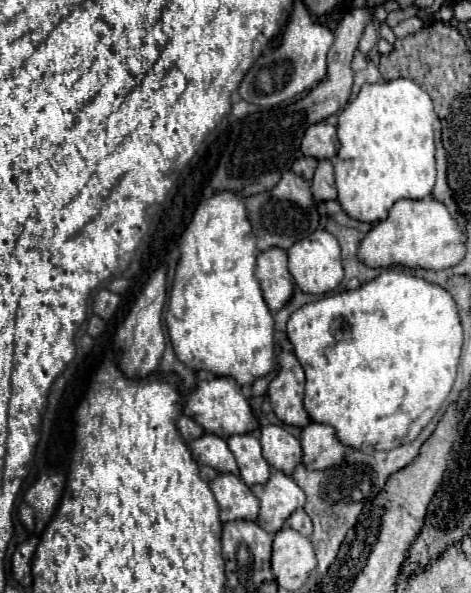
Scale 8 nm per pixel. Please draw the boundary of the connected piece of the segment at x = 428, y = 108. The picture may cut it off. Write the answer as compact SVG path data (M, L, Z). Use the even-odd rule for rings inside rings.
M398 78L392 82L378 82L378 84L364 84L358 96L342 110L338 118L338 140L340 148L334 158L334 172L336 172L336 190L338 202L342 210L360 222L380 222L386 218L390 206L396 200L410 198L420 200L432 194L436 182L436 150L435 134L441 133L441 122L434 114L430 96L412 80Z

